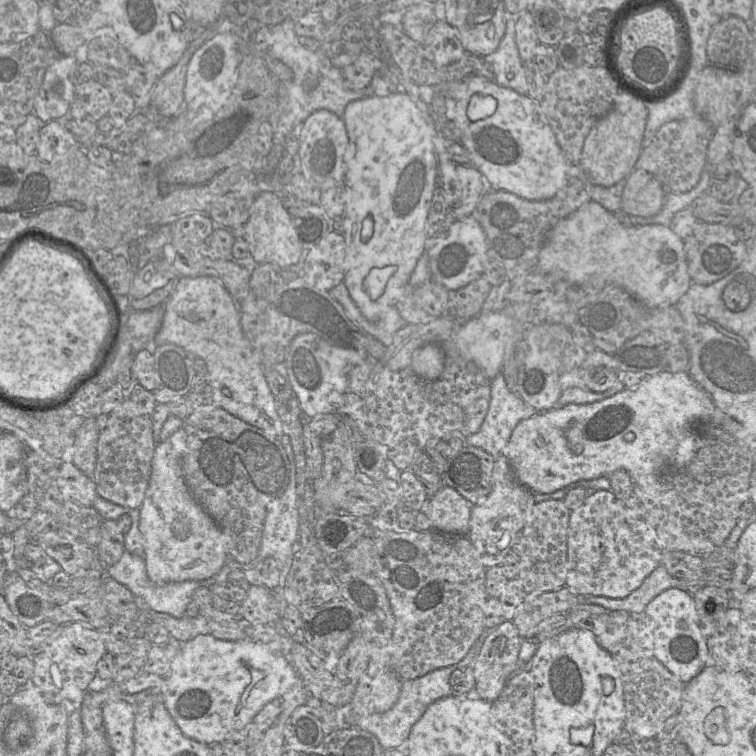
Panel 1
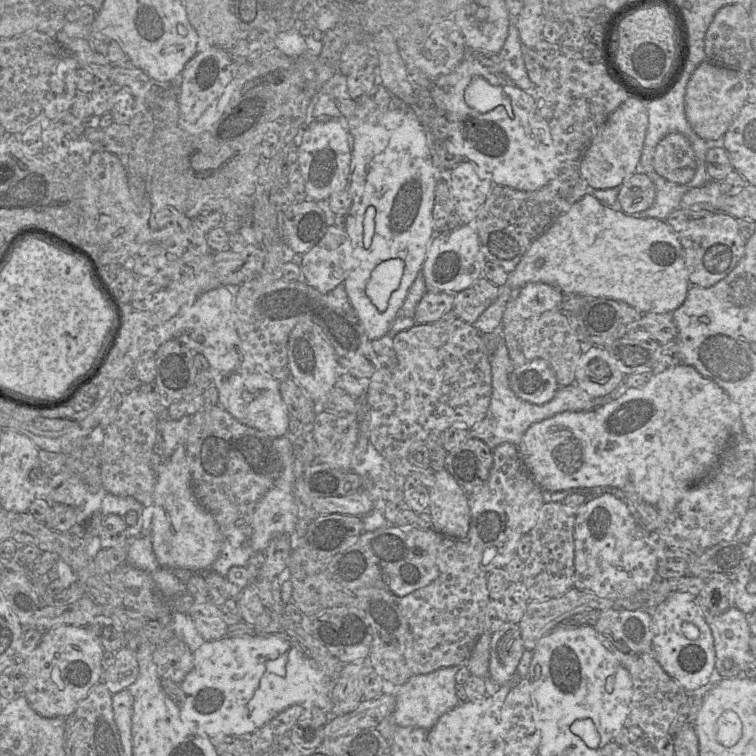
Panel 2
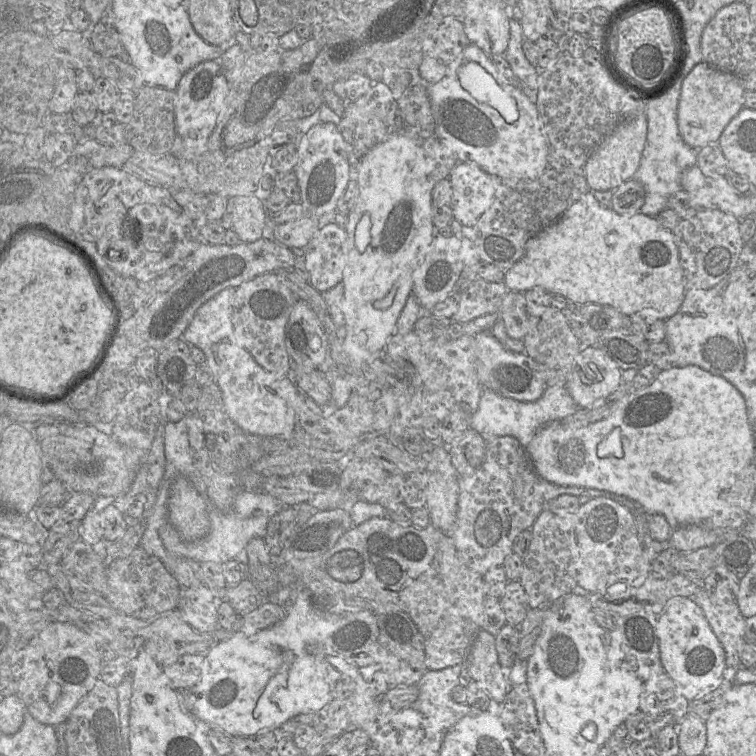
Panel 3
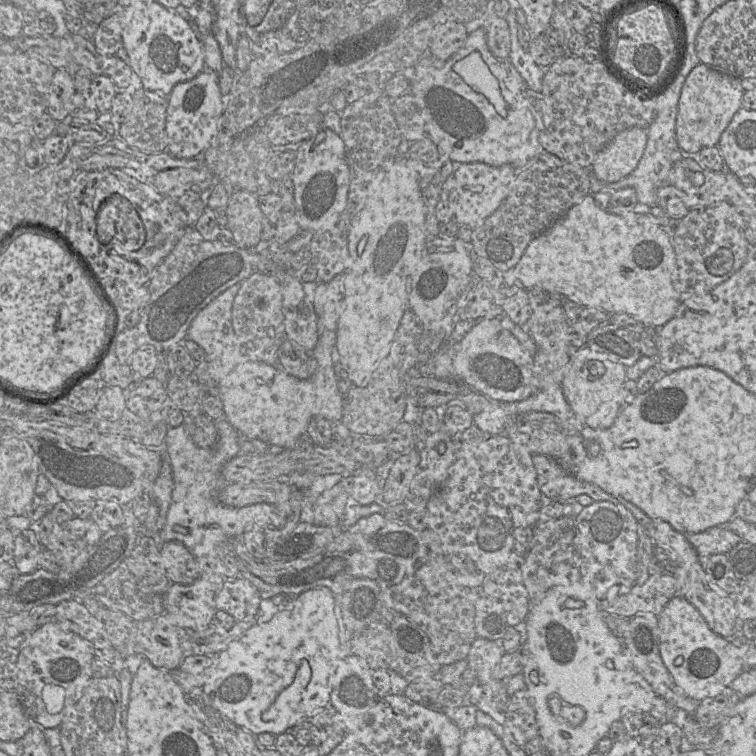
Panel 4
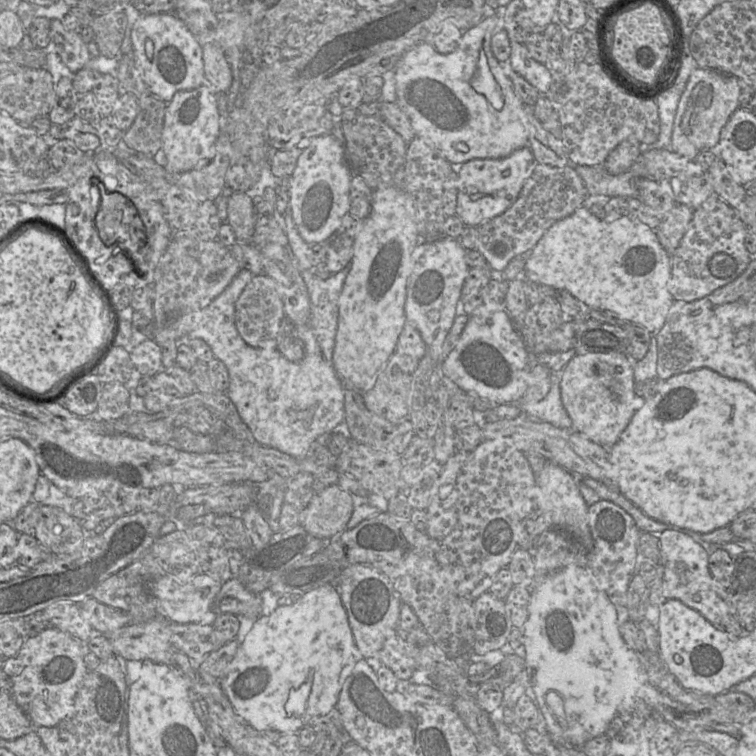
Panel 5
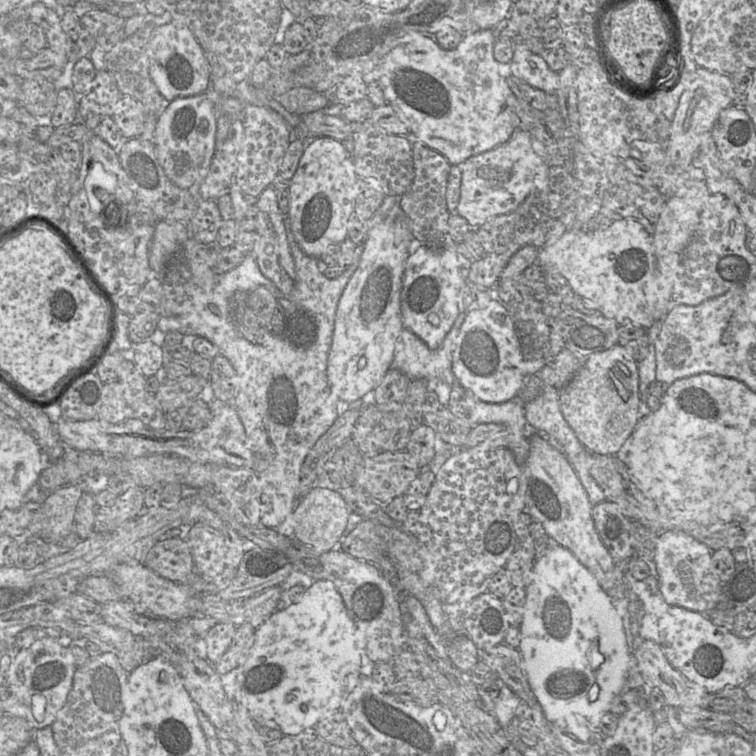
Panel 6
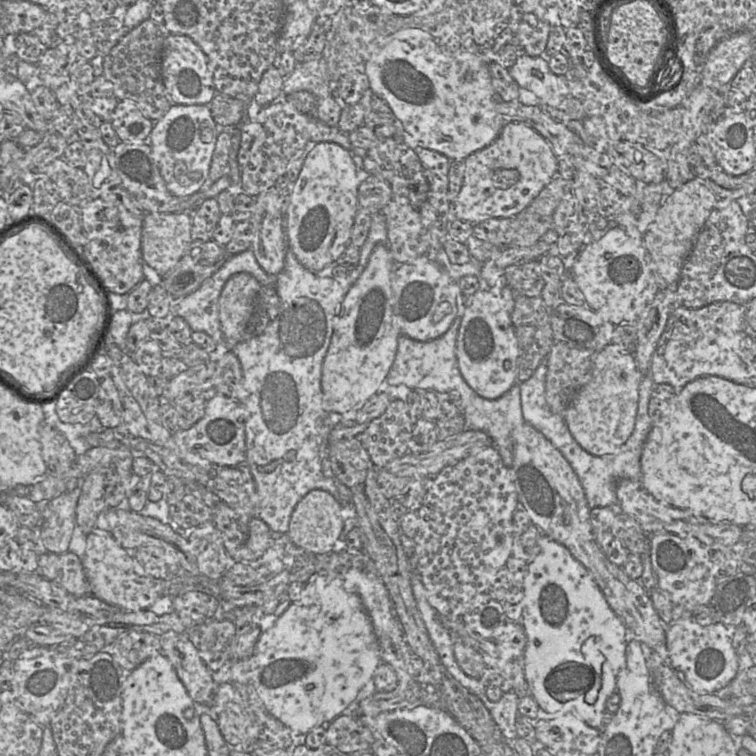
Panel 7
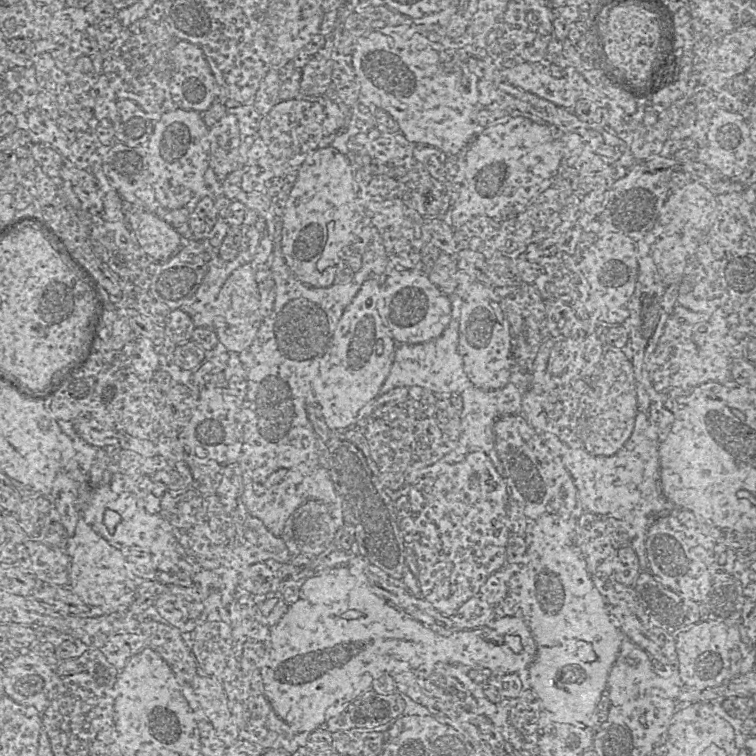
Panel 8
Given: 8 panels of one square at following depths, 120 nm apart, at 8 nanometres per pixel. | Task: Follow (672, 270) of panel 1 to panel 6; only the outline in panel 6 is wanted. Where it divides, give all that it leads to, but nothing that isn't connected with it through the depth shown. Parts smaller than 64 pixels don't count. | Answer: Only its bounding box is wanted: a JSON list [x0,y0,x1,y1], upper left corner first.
[537,218,657,329]

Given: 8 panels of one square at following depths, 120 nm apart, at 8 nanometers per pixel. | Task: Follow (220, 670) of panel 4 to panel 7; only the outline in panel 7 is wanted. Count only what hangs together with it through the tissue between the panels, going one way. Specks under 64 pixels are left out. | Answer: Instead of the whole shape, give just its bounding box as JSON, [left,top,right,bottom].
[249,574,382,734]

